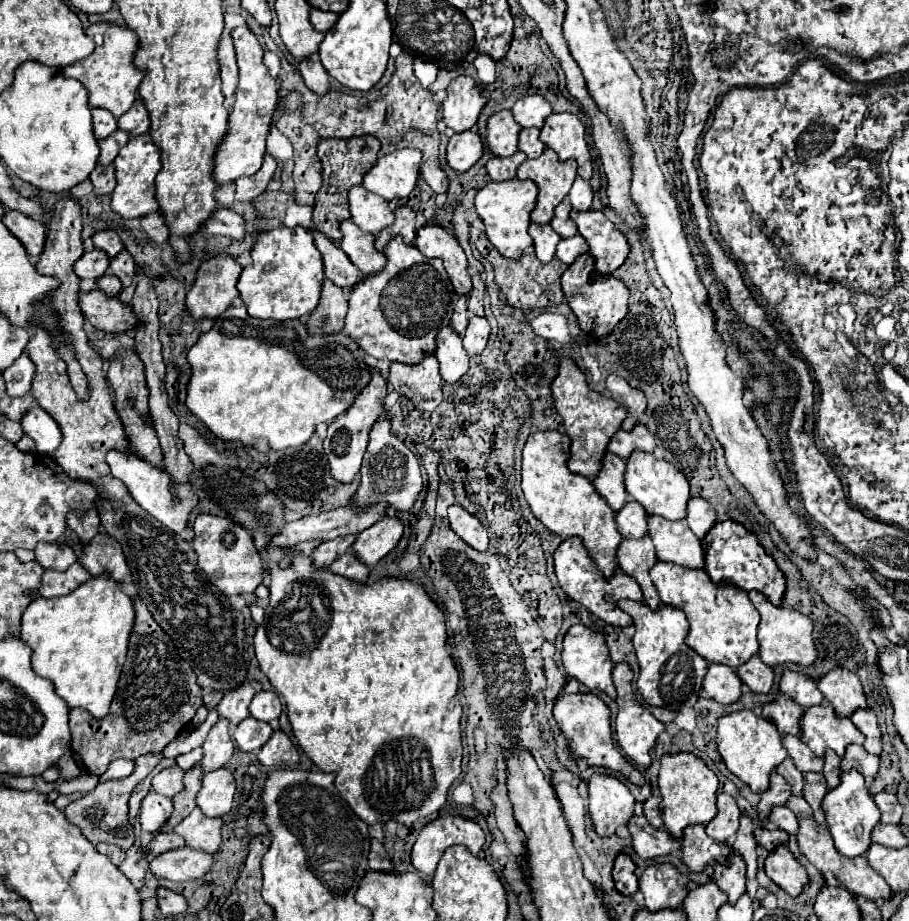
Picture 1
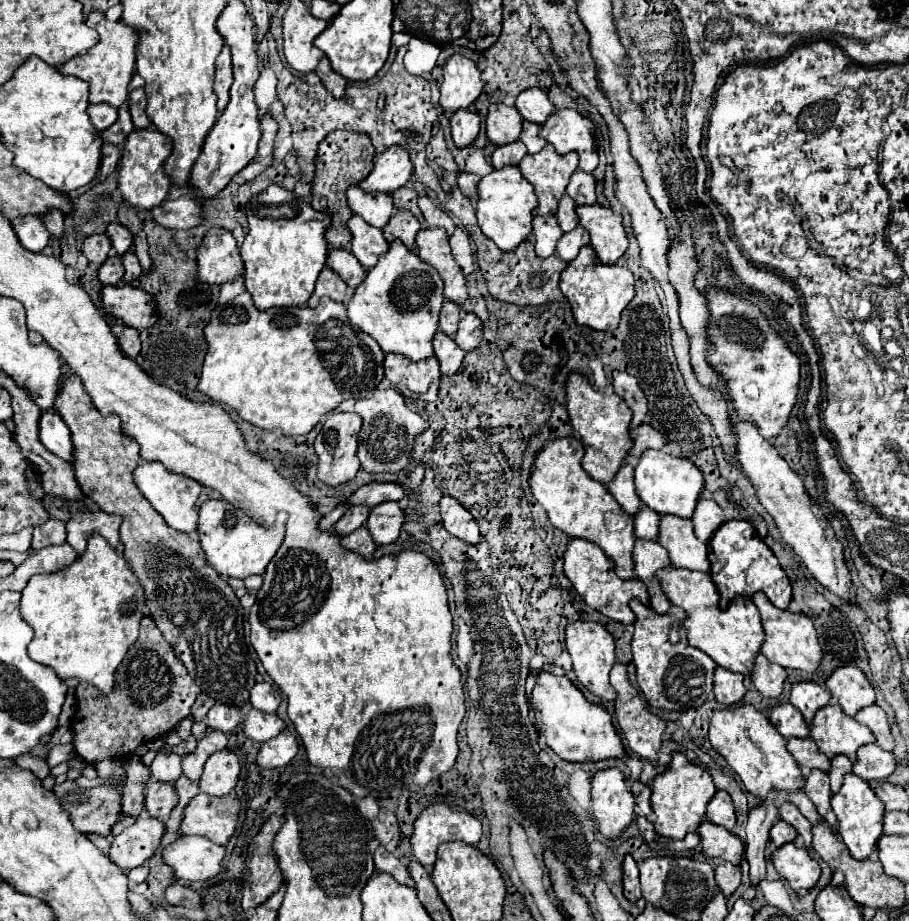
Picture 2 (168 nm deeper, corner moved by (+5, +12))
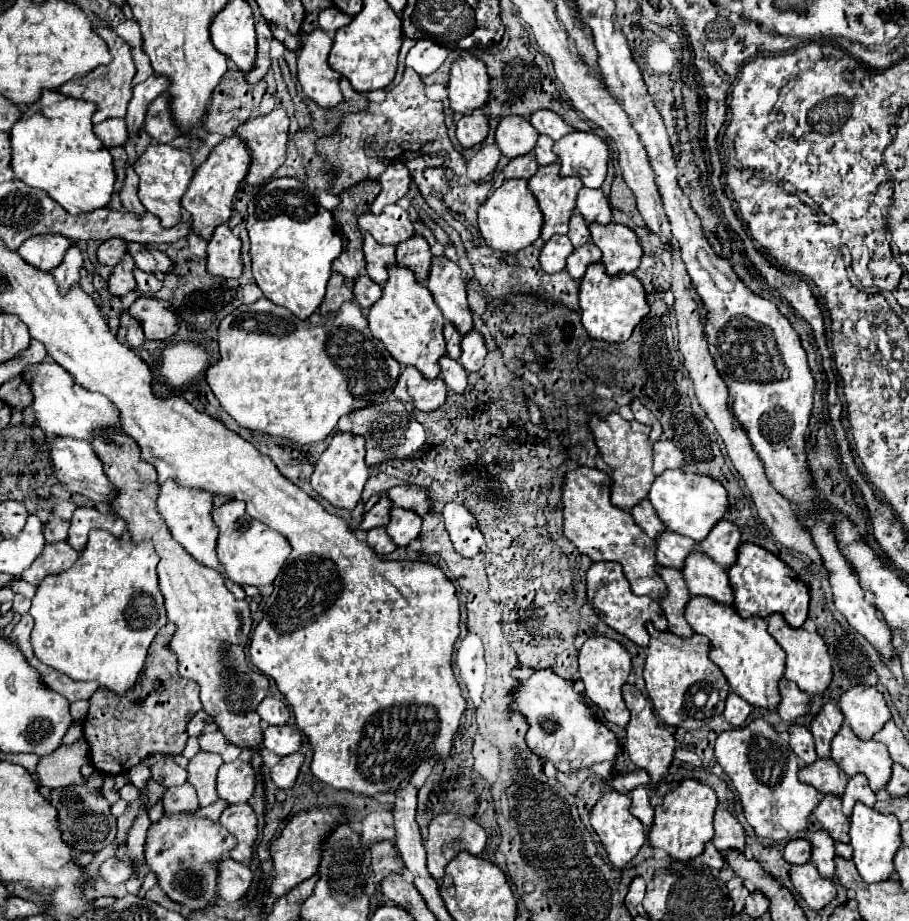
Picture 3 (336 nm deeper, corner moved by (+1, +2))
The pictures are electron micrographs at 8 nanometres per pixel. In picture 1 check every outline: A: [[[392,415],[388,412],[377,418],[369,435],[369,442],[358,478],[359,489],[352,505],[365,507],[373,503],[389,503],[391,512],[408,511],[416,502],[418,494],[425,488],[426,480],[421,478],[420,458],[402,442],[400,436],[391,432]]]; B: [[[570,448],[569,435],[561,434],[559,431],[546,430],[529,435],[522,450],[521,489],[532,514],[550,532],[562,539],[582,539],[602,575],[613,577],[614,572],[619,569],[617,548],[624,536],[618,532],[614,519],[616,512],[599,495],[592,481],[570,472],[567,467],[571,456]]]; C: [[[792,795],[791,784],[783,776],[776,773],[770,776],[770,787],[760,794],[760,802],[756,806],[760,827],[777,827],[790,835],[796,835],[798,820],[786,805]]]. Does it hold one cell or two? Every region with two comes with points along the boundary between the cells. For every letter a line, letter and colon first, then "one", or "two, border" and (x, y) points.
A: one
B: one
C: two, border (785, 805), (777, 805), (769, 813), (767, 818), (769, 825)

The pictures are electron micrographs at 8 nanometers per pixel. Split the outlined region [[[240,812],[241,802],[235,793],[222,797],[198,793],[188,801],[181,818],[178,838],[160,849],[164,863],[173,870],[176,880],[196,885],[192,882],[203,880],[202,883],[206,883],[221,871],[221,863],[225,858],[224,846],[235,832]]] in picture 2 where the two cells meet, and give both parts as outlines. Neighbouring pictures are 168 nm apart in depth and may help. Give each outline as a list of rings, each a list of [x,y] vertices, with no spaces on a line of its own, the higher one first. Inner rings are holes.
[[[198,793],[184,807],[179,833],[204,836],[225,846],[235,832],[240,812],[241,802],[235,793],[222,797]]]
[[[181,835],[171,844],[160,849],[164,863],[173,870],[175,879],[181,879],[190,885],[196,885],[196,880],[206,883],[221,871],[221,863],[225,858],[225,848],[215,844],[212,840],[200,835]]]

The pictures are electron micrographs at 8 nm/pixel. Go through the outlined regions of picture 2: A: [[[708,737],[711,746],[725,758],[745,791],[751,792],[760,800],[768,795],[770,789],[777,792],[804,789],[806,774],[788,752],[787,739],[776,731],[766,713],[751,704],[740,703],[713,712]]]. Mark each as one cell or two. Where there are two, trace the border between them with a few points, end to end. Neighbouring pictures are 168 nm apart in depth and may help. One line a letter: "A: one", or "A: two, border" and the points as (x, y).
A: one

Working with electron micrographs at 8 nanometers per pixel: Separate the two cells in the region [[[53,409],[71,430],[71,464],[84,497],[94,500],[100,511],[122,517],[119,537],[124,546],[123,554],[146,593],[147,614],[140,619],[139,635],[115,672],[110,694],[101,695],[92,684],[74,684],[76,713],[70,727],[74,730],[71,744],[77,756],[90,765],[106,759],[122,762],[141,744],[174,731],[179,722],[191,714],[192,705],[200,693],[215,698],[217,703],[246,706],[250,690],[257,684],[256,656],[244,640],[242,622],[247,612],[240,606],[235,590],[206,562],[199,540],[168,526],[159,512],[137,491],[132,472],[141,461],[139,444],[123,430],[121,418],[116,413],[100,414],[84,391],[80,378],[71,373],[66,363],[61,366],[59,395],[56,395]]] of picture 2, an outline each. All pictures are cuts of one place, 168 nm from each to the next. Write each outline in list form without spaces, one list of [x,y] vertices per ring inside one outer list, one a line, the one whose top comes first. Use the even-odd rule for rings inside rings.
[[[66,363],[61,366],[59,395],[56,395],[53,409],[71,430],[73,447],[71,464],[75,480],[82,489],[84,497],[94,500],[100,506],[100,511],[116,514],[123,519],[119,529],[120,541],[124,546],[123,554],[140,586],[145,590],[147,614],[154,620],[166,642],[172,646],[173,652],[184,664],[188,675],[201,688],[201,693],[215,698],[217,703],[246,706],[250,690],[257,684],[257,666],[256,656],[252,648],[246,646],[244,640],[242,622],[247,612],[240,606],[235,590],[229,586],[226,578],[218,575],[206,562],[204,553],[201,553],[199,540],[194,540],[185,532],[168,526],[159,512],[156,512],[141,496],[141,492],[137,491],[132,472],[141,461],[139,444],[133,436],[123,430],[121,418],[116,413],[100,414],[84,391],[80,378],[71,373]]]
[[[148,614],[140,619],[139,635],[115,672],[110,694],[101,695],[88,683],[76,683],[74,687],[76,713],[70,726],[74,730],[71,744],[77,756],[90,765],[106,759],[122,762],[141,744],[174,731],[191,714],[192,705],[201,693]]]

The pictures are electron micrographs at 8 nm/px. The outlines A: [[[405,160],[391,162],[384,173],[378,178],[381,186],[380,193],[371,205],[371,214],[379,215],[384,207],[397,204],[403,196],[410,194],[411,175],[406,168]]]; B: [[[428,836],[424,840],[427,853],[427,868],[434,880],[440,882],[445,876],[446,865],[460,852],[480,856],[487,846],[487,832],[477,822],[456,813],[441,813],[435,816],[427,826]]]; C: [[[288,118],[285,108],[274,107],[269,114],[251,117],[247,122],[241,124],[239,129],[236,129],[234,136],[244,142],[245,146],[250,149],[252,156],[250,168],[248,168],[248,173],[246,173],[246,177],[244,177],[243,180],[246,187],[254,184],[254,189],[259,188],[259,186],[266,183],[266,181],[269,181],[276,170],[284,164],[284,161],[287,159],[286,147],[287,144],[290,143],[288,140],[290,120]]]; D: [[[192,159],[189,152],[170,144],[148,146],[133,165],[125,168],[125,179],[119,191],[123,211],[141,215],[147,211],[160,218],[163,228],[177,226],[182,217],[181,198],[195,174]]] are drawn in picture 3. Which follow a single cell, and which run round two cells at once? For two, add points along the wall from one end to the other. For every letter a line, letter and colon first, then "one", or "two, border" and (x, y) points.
A: one
B: one
C: one
D: two, border (133, 165), (133, 170), (138, 176), (136, 195), (145, 210)

